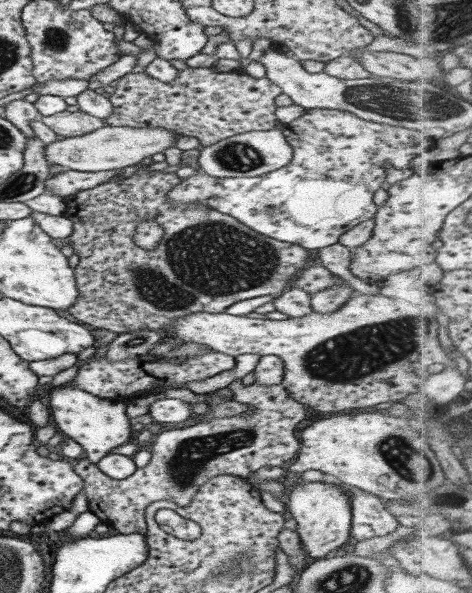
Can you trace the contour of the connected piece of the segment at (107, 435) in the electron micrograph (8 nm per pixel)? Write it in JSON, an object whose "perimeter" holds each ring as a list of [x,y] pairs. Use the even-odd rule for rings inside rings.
{"perimeter":[[[69,385],[45,391],[40,397],[51,409],[53,425],[57,432],[78,443],[83,449],[83,457],[91,464],[96,464],[101,457],[125,443],[129,437],[132,421],[126,417],[126,406],[121,402],[100,399]]]}

